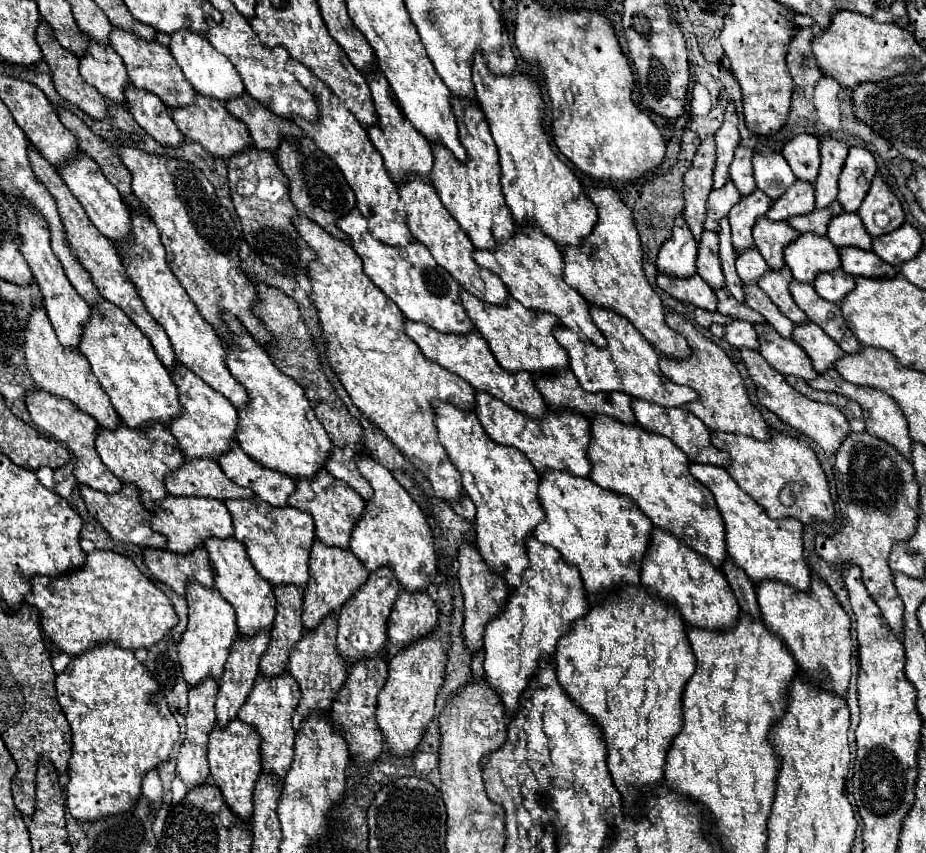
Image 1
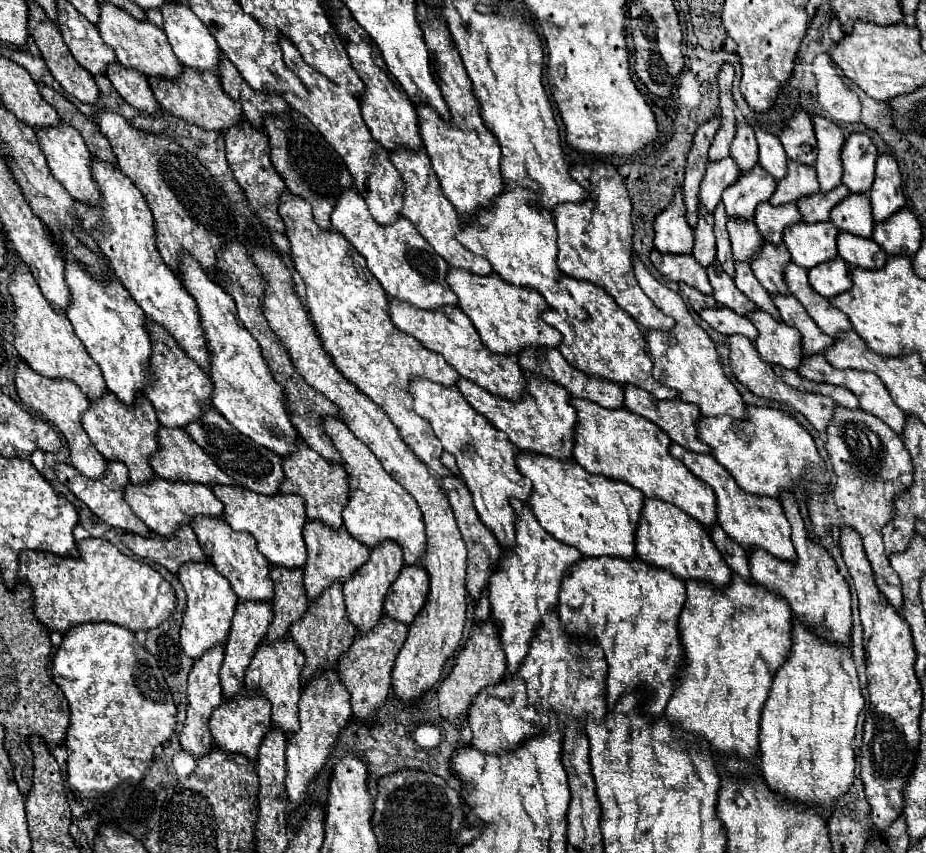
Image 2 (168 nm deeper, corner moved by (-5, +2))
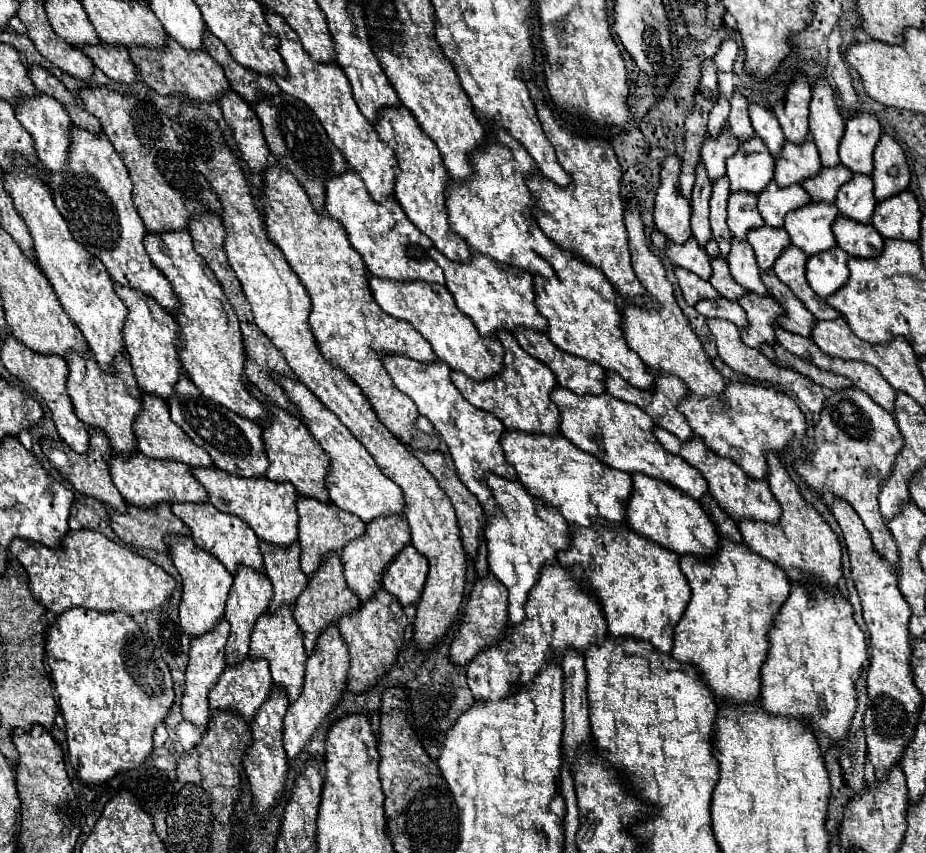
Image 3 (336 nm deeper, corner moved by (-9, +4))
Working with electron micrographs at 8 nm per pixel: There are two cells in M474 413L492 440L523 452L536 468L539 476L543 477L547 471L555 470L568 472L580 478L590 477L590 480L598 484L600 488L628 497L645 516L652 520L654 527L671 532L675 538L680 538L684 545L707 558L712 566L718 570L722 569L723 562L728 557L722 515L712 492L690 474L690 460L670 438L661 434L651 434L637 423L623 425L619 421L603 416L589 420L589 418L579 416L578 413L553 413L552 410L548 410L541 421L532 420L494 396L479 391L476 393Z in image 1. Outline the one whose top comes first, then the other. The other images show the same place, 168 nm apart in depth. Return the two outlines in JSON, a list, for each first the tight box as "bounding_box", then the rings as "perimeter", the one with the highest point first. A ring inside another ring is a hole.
[{"bounding_box":[474,391,592,478],"perimeter":[[[479,391],[476,393],[474,413],[492,440],[523,452],[539,476],[543,477],[547,471],[555,470],[580,478],[590,477],[592,464],[588,458],[588,448],[592,441],[592,431],[589,418],[581,417],[578,413],[553,413],[548,410],[541,421],[532,420],[494,396]]]},{"bounding_box":[590,416,728,570],"perimeter":[[[599,416],[591,420],[591,431],[590,480],[604,490],[628,497],[652,520],[654,527],[671,532],[721,570],[728,557],[723,518],[712,492],[690,474],[686,454],[670,438],[651,434],[637,423],[623,425],[610,417]]]}]

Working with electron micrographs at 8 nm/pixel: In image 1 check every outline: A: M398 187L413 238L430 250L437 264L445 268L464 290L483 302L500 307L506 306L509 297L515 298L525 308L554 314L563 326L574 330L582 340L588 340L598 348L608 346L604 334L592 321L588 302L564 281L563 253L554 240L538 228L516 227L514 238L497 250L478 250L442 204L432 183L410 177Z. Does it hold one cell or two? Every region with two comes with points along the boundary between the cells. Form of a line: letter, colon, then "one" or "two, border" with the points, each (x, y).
A: two, border (477, 249), (472, 252), (473, 259), (479, 265), (495, 273), (505, 285), (510, 296)

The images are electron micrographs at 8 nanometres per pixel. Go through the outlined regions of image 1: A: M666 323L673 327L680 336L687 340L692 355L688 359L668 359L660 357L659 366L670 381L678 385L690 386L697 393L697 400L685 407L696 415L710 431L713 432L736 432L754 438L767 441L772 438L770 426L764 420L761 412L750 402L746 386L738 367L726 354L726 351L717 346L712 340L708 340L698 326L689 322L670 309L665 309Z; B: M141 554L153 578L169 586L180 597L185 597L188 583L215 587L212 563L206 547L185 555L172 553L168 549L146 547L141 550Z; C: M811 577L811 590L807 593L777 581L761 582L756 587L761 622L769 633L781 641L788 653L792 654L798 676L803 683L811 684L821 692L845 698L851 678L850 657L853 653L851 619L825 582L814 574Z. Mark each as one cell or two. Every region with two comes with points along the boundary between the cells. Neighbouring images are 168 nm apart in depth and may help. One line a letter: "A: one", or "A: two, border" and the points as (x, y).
A: one
B: one
C: one

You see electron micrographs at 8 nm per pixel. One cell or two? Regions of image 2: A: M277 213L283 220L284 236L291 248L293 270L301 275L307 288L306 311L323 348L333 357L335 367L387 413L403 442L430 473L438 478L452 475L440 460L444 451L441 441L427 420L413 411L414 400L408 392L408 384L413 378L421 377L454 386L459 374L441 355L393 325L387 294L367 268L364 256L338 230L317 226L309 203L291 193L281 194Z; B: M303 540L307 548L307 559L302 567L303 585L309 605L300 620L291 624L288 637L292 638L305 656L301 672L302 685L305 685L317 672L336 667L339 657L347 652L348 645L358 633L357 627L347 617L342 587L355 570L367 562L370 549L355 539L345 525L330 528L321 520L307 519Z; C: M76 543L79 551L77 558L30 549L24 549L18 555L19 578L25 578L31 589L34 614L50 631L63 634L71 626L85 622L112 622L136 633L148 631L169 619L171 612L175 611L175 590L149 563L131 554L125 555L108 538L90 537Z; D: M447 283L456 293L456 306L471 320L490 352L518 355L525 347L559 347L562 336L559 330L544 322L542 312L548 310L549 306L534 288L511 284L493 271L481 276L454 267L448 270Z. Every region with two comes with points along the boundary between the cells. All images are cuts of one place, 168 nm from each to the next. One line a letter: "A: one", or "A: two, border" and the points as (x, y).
A: one
B: two, border (342, 583), (335, 580), (319, 595), (309, 599)
C: one
D: one

